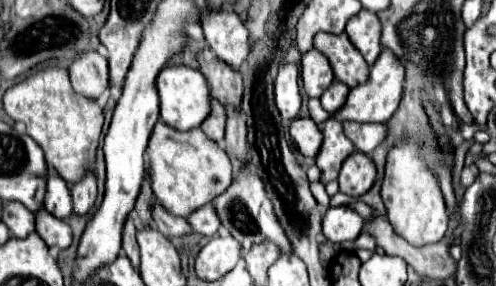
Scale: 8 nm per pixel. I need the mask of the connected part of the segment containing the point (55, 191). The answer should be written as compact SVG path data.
M50 170L50 178L48 178L48 190L46 190L46 200L44 200L44 208L60 218L66 220L72 214L72 198L70 198L70 190L68 184L62 182L62 178Z

